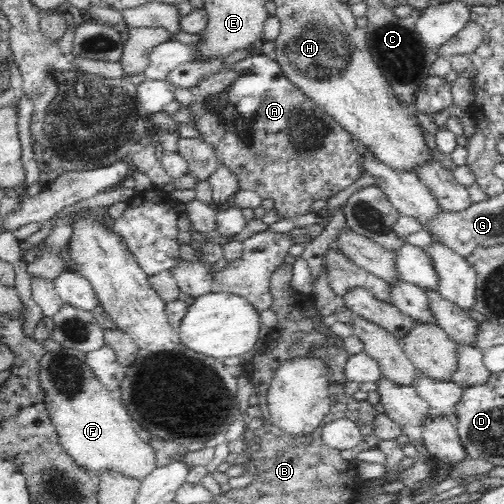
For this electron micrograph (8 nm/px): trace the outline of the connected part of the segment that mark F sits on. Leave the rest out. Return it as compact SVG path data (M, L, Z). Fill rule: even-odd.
M64 347L54 352L45 351L39 365L41 368L39 381L45 394L47 413L56 427L59 443L78 465L96 474L110 469L140 480L157 467L155 451L149 443L142 441L140 434L136 432L136 424L118 395L104 387L104 384L86 364L85 352Z

